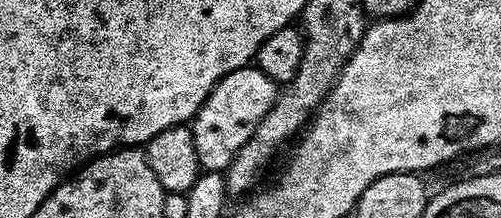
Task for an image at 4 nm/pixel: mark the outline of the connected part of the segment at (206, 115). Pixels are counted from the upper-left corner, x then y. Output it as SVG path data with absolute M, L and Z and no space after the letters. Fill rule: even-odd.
M254 64L242 66L236 72L228 72L228 76L221 78L212 88L212 92L208 92L202 107L194 113L190 126L196 144L199 167L203 171L225 172L240 152L240 148L244 148L244 144L248 144L248 140L252 136L252 132L256 132L260 120L264 120L264 116L268 116L268 112L274 107L274 102L277 100L279 93L279 83L273 82L268 76L264 76L264 72L260 72L257 65Z

